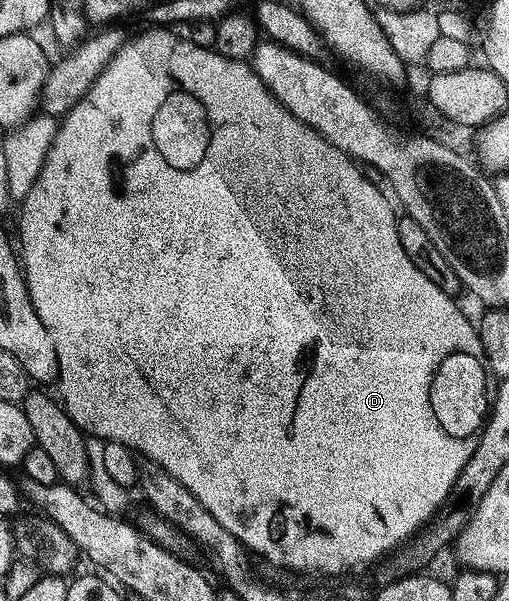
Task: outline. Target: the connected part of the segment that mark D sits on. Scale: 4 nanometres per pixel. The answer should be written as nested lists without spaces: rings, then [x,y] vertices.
[[[152,26],[148,30],[149,32],[144,32],[133,40],[131,37],[120,47],[106,70],[98,74],[94,86],[90,86],[86,95],[59,121],[57,136],[46,154],[41,173],[19,205],[18,259],[22,265],[24,281],[28,283],[30,302],[38,318],[42,318],[42,326],[46,326],[50,338],[54,338],[54,350],[58,350],[58,389],[60,388],[62,407],[80,427],[81,432],[91,434],[101,442],[113,440],[125,444],[126,447],[135,449],[141,457],[162,466],[162,470],[178,478],[178,482],[182,482],[182,486],[186,486],[186,490],[190,490],[190,494],[194,494],[194,498],[198,498],[198,502],[202,502],[202,506],[210,510],[213,518],[226,531],[234,534],[234,538],[249,553],[257,557],[265,556],[274,567],[289,568],[292,572],[321,572],[324,576],[340,576],[343,572],[356,572],[367,564],[375,565],[397,551],[405,542],[411,541],[439,513],[458,474],[462,474],[462,466],[466,466],[466,462],[470,462],[470,454],[474,454],[474,446],[480,439],[480,429],[490,415],[490,373],[484,361],[477,325],[473,321],[471,324],[460,313],[453,297],[438,290],[438,286],[434,286],[434,282],[430,282],[430,278],[426,278],[426,274],[422,274],[422,270],[418,270],[418,266],[414,266],[414,262],[406,258],[406,250],[402,250],[402,242],[398,242],[398,212],[393,201],[388,201],[380,193],[379,186],[370,177],[364,176],[365,169],[357,161],[338,150],[338,146],[326,142],[322,134],[303,124],[297,116],[290,114],[290,110],[286,110],[286,106],[282,106],[282,102],[278,102],[278,98],[270,94],[262,78],[258,78],[258,74],[245,61],[228,60],[221,52],[194,46],[194,42],[186,42],[184,37],[176,35],[175,31],[167,27]]]

